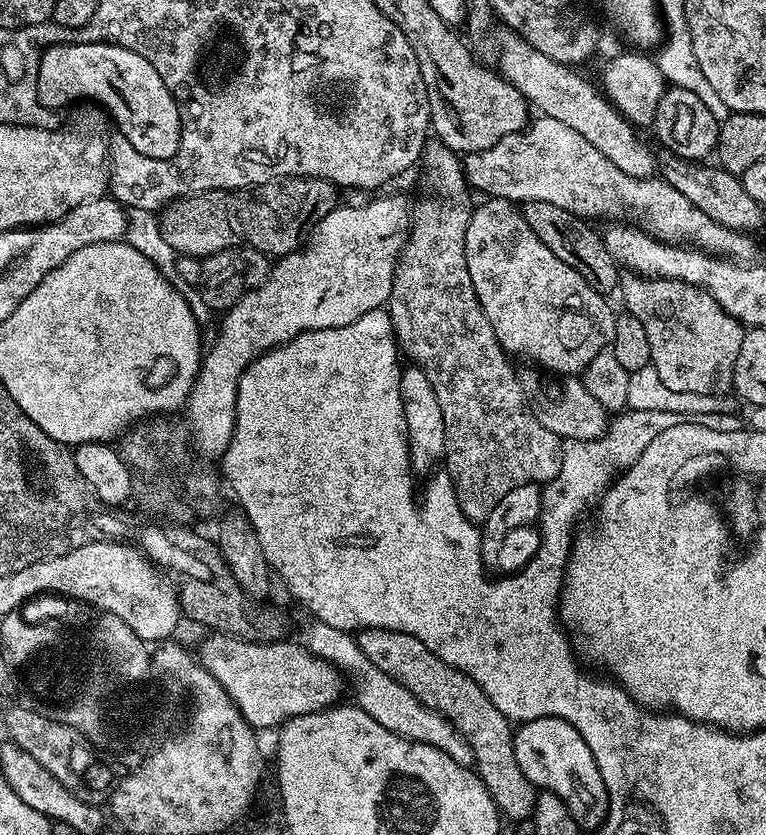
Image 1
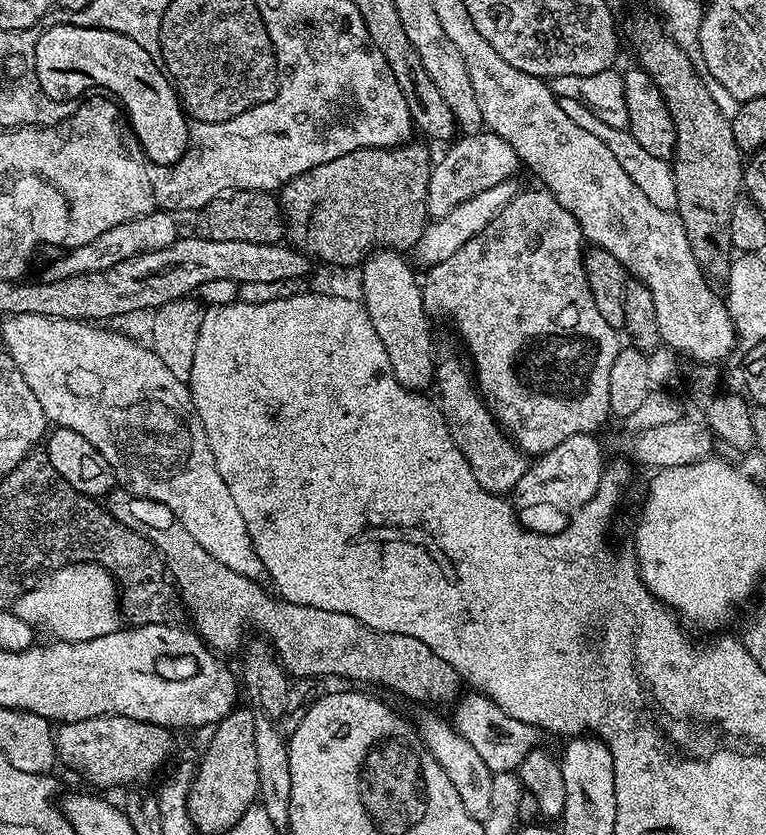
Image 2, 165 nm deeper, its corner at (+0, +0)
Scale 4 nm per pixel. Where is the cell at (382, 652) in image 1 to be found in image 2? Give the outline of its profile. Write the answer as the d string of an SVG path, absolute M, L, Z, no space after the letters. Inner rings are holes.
M117 486L108 493L106 507L109 514L127 528L139 529L148 541L155 546L164 562L164 567L174 585L175 591L184 599L188 612L192 615L191 627L197 636L217 654L241 651L248 631L253 628L263 639L267 640L289 677L324 677L341 676L344 680L357 680L357 685L377 684L380 688L389 688L408 700L442 700L455 701L461 695L462 681L454 666L446 662L446 658L438 658L426 642L418 642L418 638L410 638L408 634L390 634L379 632L354 618L350 614L338 614L338 610L318 610L314 606L298 606L289 600L282 600L268 594L269 589L263 583L242 578L242 574L234 574L230 566L222 566L214 554L206 554L194 537L187 532L186 526L174 518L170 506L162 506L162 502L154 502L145 496L136 496L123 486Z

